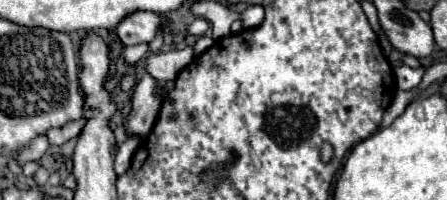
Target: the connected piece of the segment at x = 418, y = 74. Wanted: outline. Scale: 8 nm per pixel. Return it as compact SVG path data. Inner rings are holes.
M401 65L401 67L395 67L395 81L397 81L397 87L403 89L403 91L409 91L413 87L417 87L421 83L421 77L423 77L423 67L419 69L411 69L407 65Z

